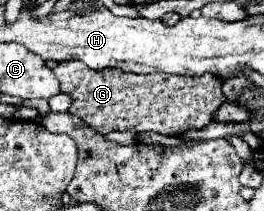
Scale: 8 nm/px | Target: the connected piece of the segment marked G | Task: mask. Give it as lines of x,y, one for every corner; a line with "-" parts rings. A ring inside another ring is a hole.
75,59
59,63
53,73
61,83
61,93
67,93
73,99
69,113
77,115
103,135
111,131
153,131
161,135
183,135
189,129
203,129
205,125
209,125
215,117
217,107
225,103
225,95
221,91
223,83
215,75
139,75
119,71
119,67
91,71
85,63
79,63

